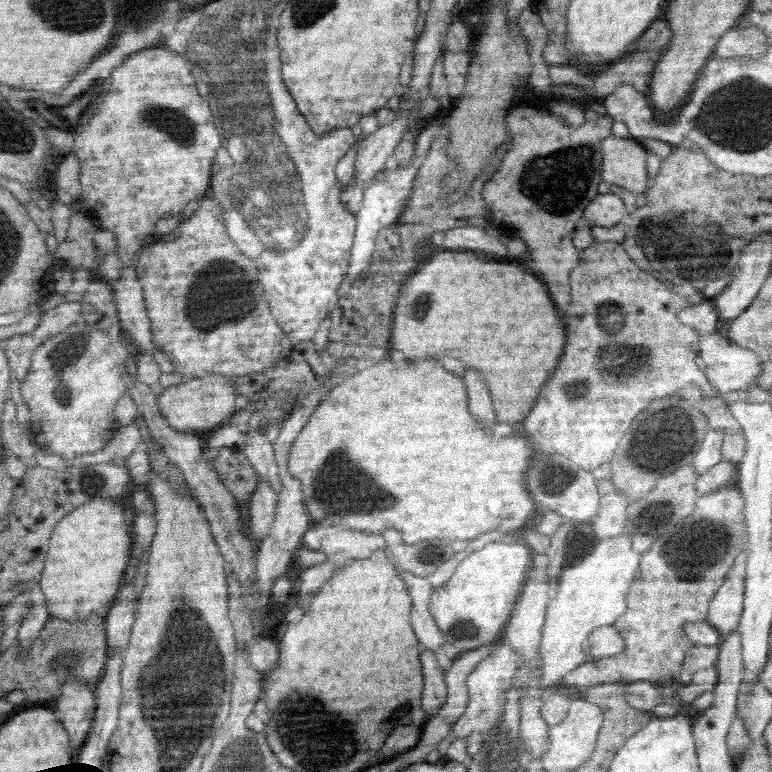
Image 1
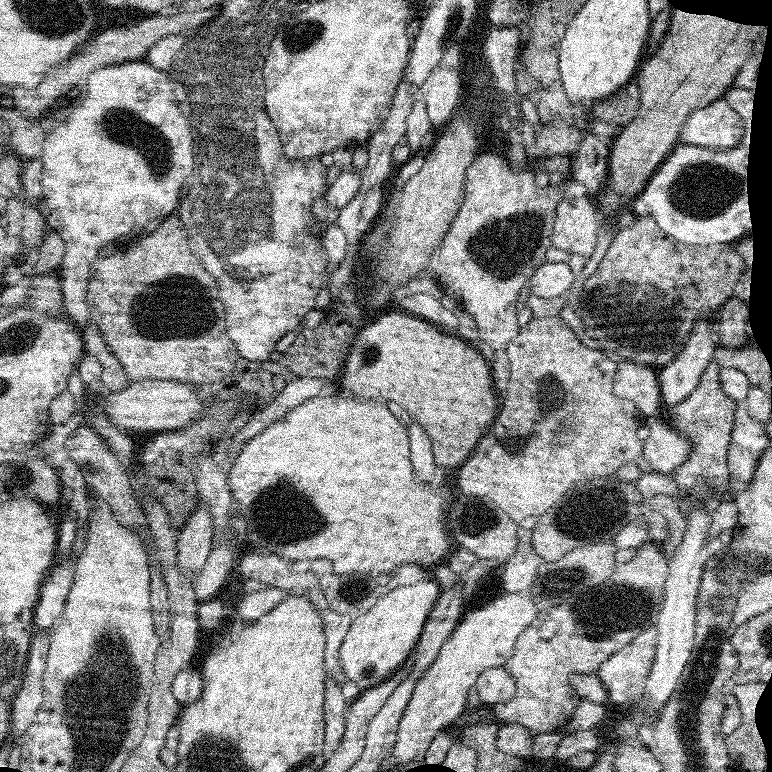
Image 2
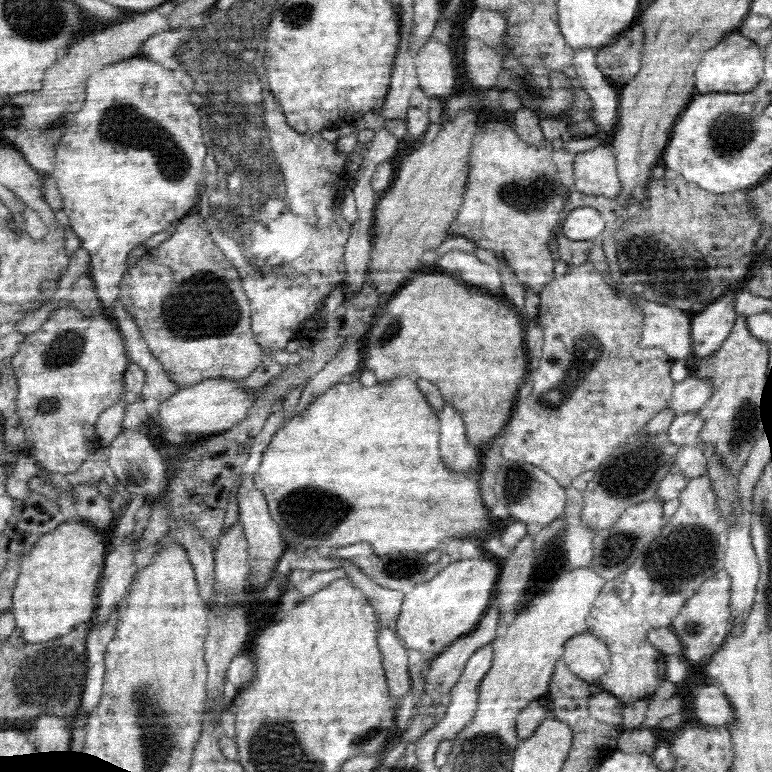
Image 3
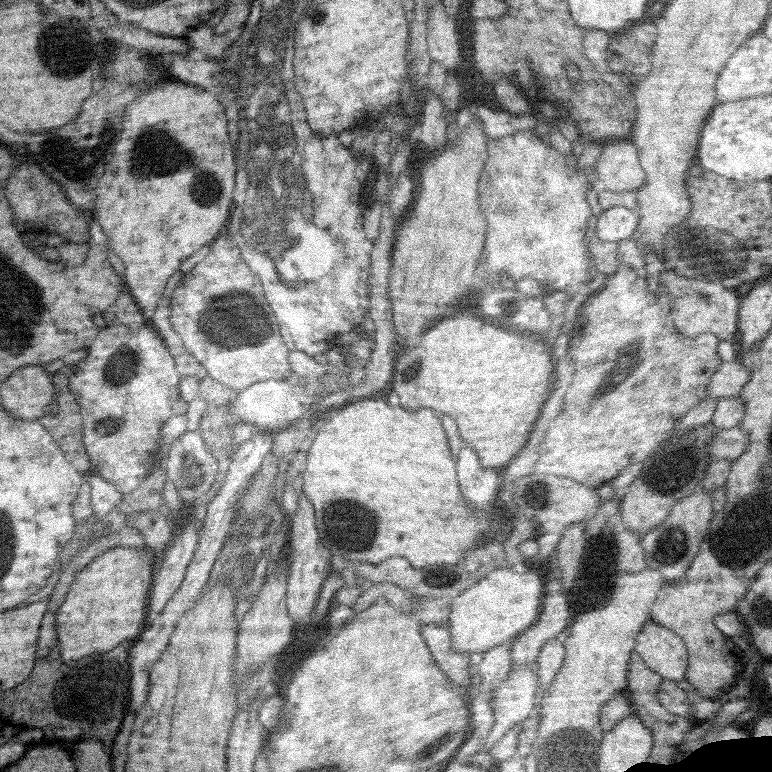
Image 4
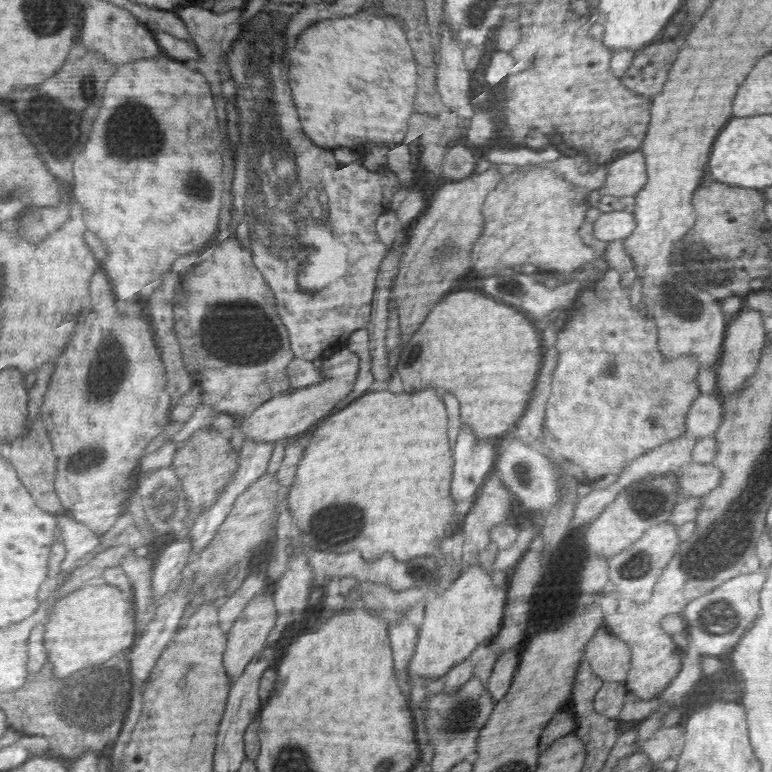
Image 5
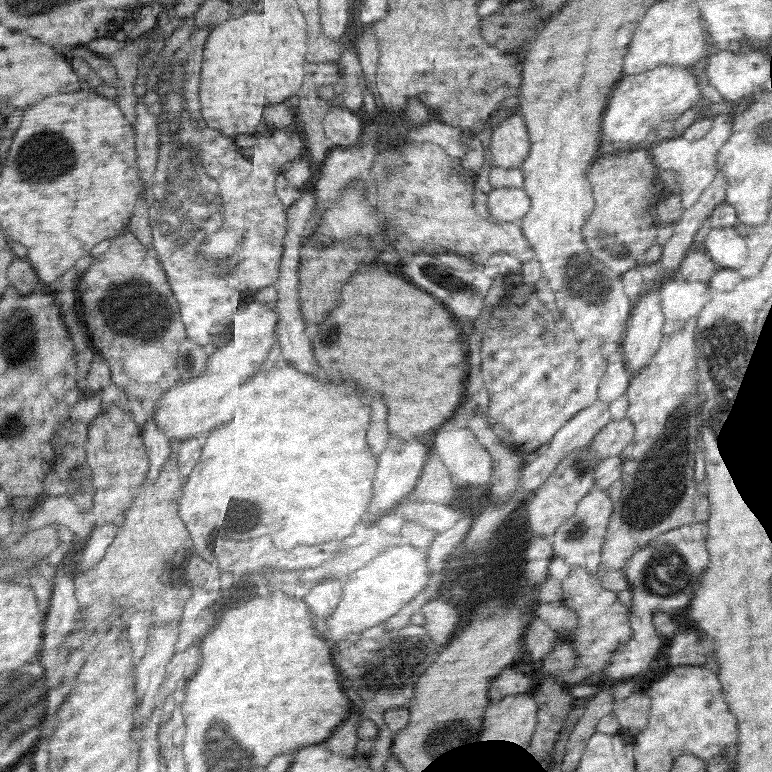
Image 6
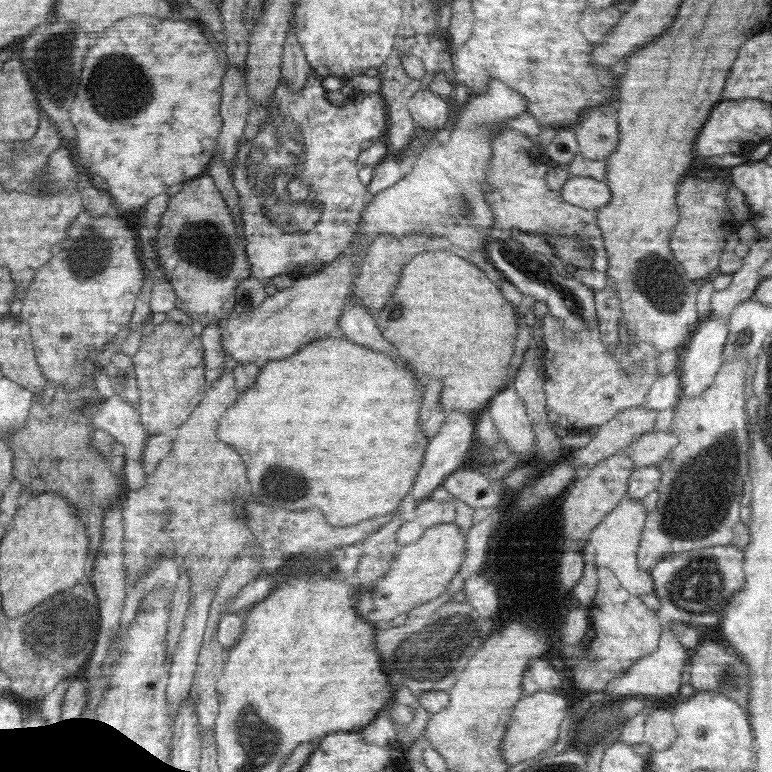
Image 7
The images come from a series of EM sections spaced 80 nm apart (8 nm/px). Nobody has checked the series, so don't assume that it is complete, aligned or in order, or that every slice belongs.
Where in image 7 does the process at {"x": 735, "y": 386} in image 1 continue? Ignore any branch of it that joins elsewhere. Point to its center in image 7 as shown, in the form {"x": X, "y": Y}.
{"x": 667, "y": 391}

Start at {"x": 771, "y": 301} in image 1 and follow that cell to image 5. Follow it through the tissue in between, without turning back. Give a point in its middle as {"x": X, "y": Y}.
{"x": 759, "y": 431}

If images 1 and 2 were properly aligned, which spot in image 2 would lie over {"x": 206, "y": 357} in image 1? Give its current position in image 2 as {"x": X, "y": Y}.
{"x": 152, "y": 363}

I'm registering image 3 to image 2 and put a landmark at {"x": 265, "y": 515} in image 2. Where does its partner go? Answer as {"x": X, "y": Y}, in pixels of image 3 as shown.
{"x": 299, "y": 508}

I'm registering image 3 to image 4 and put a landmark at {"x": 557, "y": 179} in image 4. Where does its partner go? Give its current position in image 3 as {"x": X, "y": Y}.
{"x": 530, "y": 176}

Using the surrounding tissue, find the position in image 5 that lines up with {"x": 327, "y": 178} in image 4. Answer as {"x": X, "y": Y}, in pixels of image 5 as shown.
{"x": 343, "y": 185}

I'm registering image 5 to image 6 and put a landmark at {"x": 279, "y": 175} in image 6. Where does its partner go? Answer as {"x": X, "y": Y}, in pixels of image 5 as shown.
{"x": 384, "y": 216}

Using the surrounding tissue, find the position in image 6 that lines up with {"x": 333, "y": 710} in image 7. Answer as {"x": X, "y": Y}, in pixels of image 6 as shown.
{"x": 295, "y": 730}

